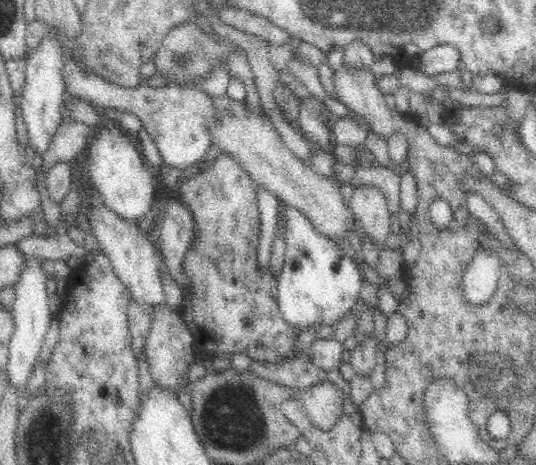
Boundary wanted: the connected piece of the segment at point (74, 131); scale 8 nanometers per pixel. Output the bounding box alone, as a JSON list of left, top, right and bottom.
[39,124,92,174]

